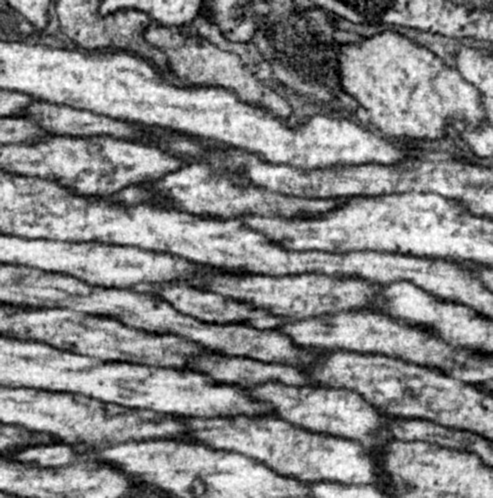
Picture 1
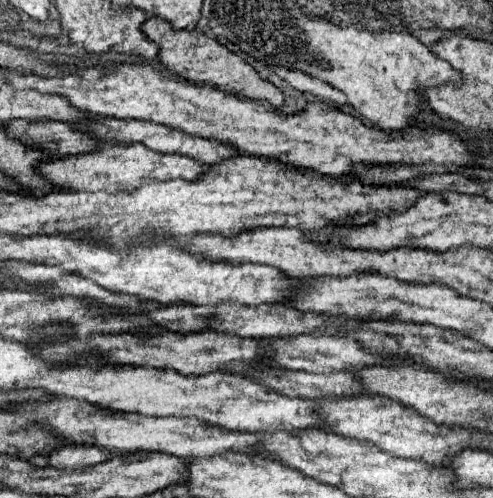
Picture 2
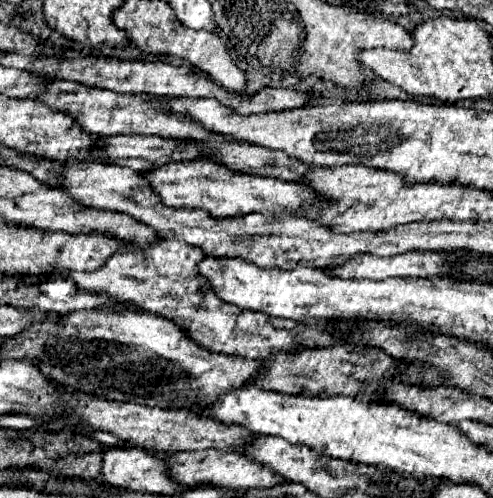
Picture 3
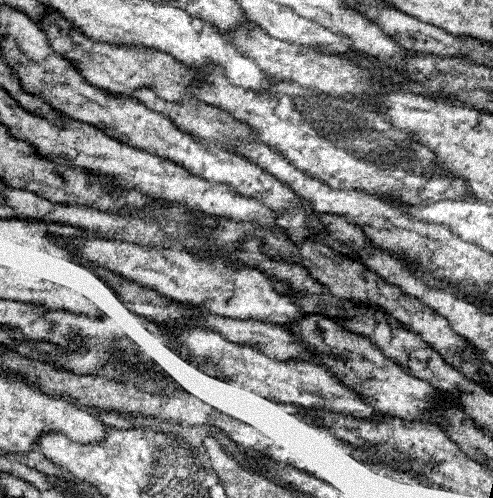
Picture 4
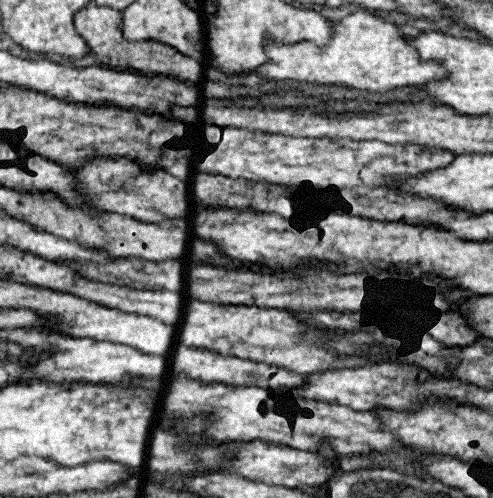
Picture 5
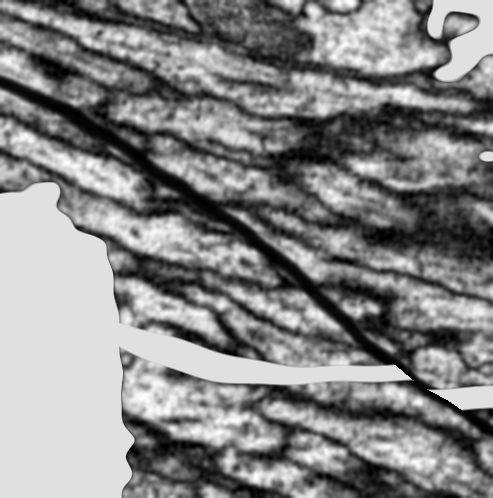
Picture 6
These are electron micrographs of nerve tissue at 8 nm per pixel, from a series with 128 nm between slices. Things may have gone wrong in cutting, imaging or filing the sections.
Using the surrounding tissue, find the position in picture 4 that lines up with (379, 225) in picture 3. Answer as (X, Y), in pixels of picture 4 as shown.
(109, 239)

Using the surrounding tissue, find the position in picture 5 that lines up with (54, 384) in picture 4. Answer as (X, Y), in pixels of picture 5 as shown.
(353, 97)

